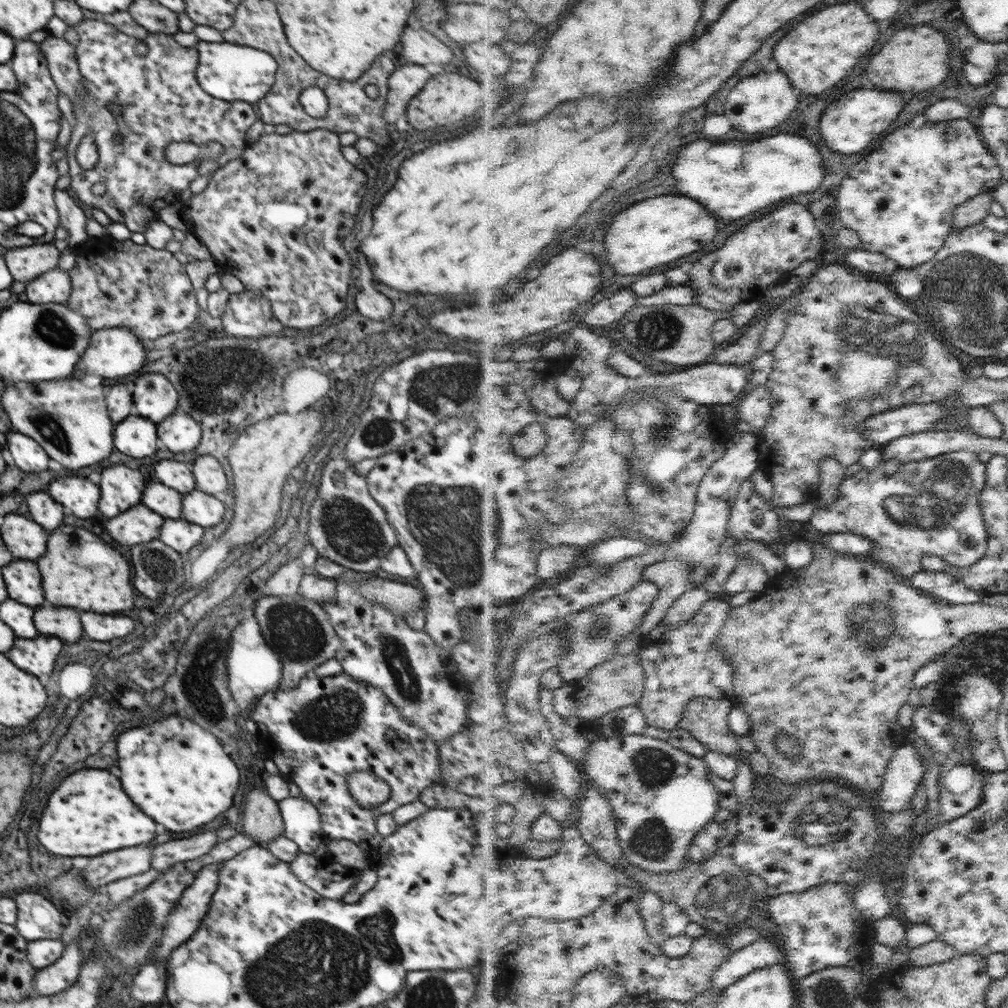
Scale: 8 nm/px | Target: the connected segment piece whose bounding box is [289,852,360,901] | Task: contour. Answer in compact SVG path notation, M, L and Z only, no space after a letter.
M299 852L297 857L289 863L289 867L306 886L314 889L320 896L330 900L341 901L342 896L346 894L346 892L350 892L352 886L360 879L358 871L345 867L343 864L334 861L328 855L316 857L313 853Z

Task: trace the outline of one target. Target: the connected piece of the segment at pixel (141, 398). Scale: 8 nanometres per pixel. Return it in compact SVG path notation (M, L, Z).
M144 373L134 382L134 410L156 424L178 409L178 394L162 373Z

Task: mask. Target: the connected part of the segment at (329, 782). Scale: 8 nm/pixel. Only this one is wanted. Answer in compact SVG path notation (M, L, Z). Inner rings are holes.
M344 672L338 674L338 676L327 677L314 677L309 675L302 677L302 680L300 680L298 686L294 689L282 690L280 688L276 691L266 692L266 695L260 697L258 703L252 708L250 718L257 724L257 736L264 742L266 752L269 758L277 764L281 776L297 784L300 792L318 809L322 831L325 832L328 839L351 840L358 844L362 850L365 850L368 855L370 855L370 850L378 850L381 842L384 840L384 836L377 831L377 818L382 814L393 813L399 806L418 801L421 790L441 780L439 752L437 749L438 744L426 734L426 731L422 731L416 727L414 723L404 720L401 712L392 706L391 700L388 700L378 688L368 686L366 683L362 684L362 681L358 681ZM352 772L372 772L372 774L376 774L378 778L382 778L382 780L390 785L390 798L376 808L362 808L350 794L348 785L346 784L348 774L352 774Z

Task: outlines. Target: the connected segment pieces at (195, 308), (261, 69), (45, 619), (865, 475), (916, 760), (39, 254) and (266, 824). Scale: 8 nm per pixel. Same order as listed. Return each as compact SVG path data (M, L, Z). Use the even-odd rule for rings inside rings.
M108 238L108 246L104 242L104 246L100 244L94 244L94 248L90 252L80 251L76 253L75 266L71 268L67 273L70 275L70 281L72 288L69 294L69 299L66 305L70 309L74 309L76 312L81 313L82 316L86 317L88 321L88 326L91 328L92 332L96 330L102 330L103 328L129 328L140 340L152 340L160 338L160 336L166 336L166 334L172 334L172 332L182 332L184 328L190 328L192 324L198 321L199 314L201 312L198 301L196 301L196 290L193 288L190 278L186 273L185 267L174 257L174 255L167 251L166 249L158 250L152 248L148 243L139 245L132 242L130 239L124 240L124 242L110 242Z
M204 42L194 46L199 59L195 77L204 92L220 100L233 103L247 102L251 105L262 100L270 92L277 76L278 63L267 52L246 45L229 42Z
M38 608L34 624L40 634L56 636L64 642L78 642L82 636L80 614L74 608Z
M969 450L939 454L924 462L901 464L893 475L886 474L882 464L875 470L864 468L856 475L845 478L838 502L818 509L811 524L823 533L856 533L873 538L877 548L871 552L872 556L906 578L925 570L923 560L929 554L941 556L957 567L969 567L978 562L987 549L988 533L979 505L985 472L985 463L978 460L977 453Z
M912 742L898 747L878 795L883 812L910 809L926 773L920 752Z
M53 243L7 249L4 258L13 281L27 284L58 265L59 250Z
M264 788L248 794L240 816L239 830L251 836L258 845L265 846L283 834L283 818L278 801Z

